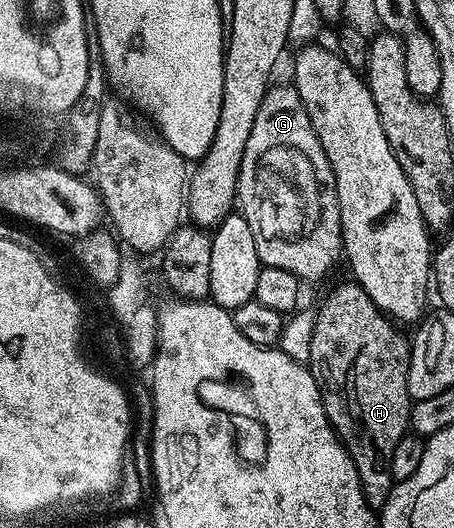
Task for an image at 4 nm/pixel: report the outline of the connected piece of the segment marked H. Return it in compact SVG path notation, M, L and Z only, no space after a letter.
M356 283L342 285L326 301L322 310L317 310L314 338L311 343L313 356L322 364L320 381L325 392L334 396L338 405L346 409L327 408L326 418L339 441L345 445L354 461L356 471L360 475L360 483L364 491L364 499L371 509L380 511L389 499L390 492L396 484L392 475L392 451L396 451L396 443L407 436L410 424L410 407L412 398L408 391L408 371L410 370L409 340L402 338L391 320L382 310L372 303L368 294Z

